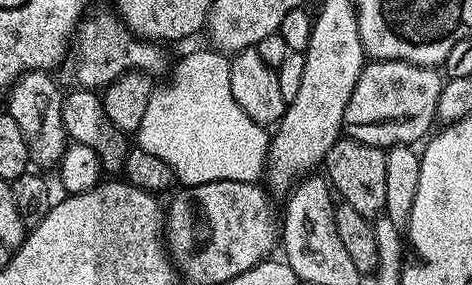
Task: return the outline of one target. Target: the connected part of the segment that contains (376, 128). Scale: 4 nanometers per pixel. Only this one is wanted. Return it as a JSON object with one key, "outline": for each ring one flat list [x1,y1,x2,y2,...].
{"outline":[[404,59,367,62,356,81,356,89,352,89,352,97,348,97,348,109,344,109,345,134,364,145,383,149,425,140,438,118,443,82,444,75,438,67,425,67]]}

